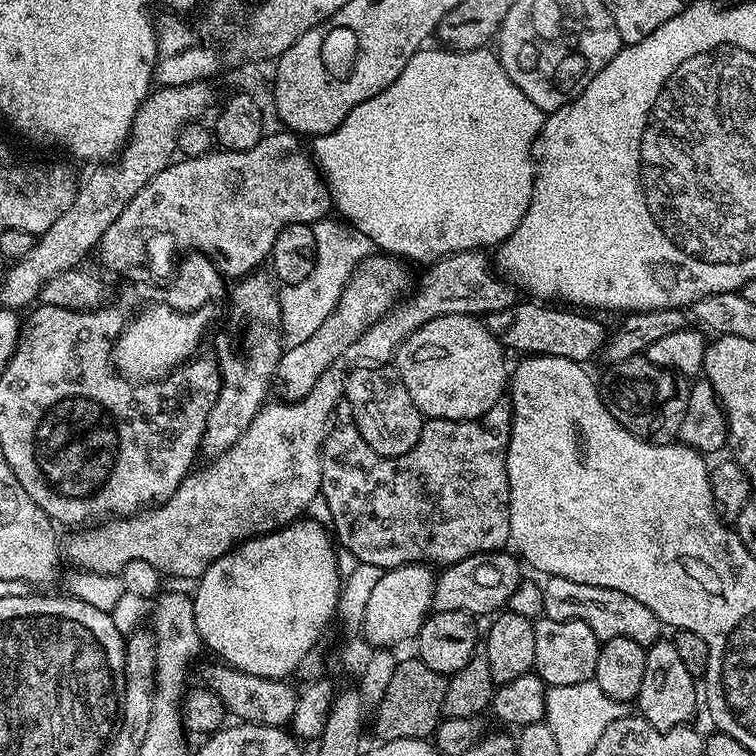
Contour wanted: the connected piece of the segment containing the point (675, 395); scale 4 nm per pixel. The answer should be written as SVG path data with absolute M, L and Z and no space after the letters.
M647 355L632 356L620 364L612 364L609 372L602 380L604 405L618 418L618 422L626 430L630 430L638 438L649 440L651 444L671 444L679 437L682 418L686 418L686 402L688 401L689 381L683 376L666 370L662 366L654 366Z

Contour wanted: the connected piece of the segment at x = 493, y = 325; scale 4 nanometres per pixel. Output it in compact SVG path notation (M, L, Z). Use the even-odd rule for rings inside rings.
M528 302L532 304L514 303L506 310L489 312L483 317L485 326L498 338L498 342L503 344L505 349L512 350L517 348L518 351L524 352L528 356L553 356L554 358L570 358L574 362L587 365L588 360L592 360L596 355L603 353L606 348L606 331L595 320L595 315L585 314L580 310L569 310L564 306L549 306L544 302Z

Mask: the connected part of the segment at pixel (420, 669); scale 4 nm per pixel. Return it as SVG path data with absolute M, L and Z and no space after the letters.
M418 658L401 659L394 670L394 679L386 686L382 702L375 705L376 732L381 741L394 739L425 739L436 731L442 719L447 679L440 673L430 670Z

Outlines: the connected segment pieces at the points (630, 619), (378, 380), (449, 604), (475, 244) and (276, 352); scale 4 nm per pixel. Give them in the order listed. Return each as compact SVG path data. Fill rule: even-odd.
M550 576L543 581L543 615L550 620L581 620L594 630L601 642L610 638L630 638L630 642L638 642L646 650L651 648L662 636L660 619L642 606L638 598L630 598L630 594L622 594L618 590L610 590L602 586L590 586L582 582L570 582L570 578Z
M384 366L357 368L348 373L344 390L346 402L352 407L351 423L356 425L370 450L380 456L401 456L414 450L424 429L426 417L418 410L418 406L414 406L410 390L406 390L395 371Z
M479 552L476 556L462 558L457 564L447 565L436 578L432 612L466 612L473 618L481 618L487 612L499 613L522 583L521 561L509 552Z
M432 47L421 48L414 54L414 58L410 58L410 62L406 62L402 74L398 74L398 78L394 78L394 82L390 82L390 86L382 90L382 94L356 106L346 116L342 126L338 126L330 134L315 137L310 144L311 155L331 191L335 211L340 211L339 215L348 224L366 234L373 249L405 261L417 260L423 266L431 266L456 252L488 250L488 247L491 249L499 246L506 238L510 238L510 234L514 234L514 230L518 230L518 224L526 218L530 206L536 181L534 149L546 119L545 113L538 106L534 106L534 102L530 102L530 98L526 98L526 94L522 94L522 90L518 90L514 82L510 82L506 70L500 65L499 55L491 47L474 49L472 52Z
M249 274L239 281L232 292L232 309L224 320L224 329L216 336L214 359L220 368L221 388L217 401L206 420L204 436L201 439L200 452L208 458L215 458L230 450L240 435L254 422L254 418L269 399L268 391L273 391L274 381L280 370L282 355L282 337L280 325L280 304L277 285L272 285L261 274Z

